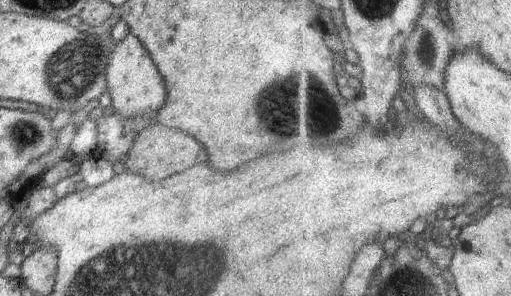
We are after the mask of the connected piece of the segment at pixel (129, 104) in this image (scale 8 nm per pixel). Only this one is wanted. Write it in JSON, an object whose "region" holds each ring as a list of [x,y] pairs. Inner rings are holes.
{"region":[[[133,33],[120,41],[114,41],[111,58],[105,72],[107,92],[112,100],[111,105],[115,107],[119,116],[128,119],[146,112],[156,114],[157,109],[164,105],[167,91],[163,77],[149,51]]]}

